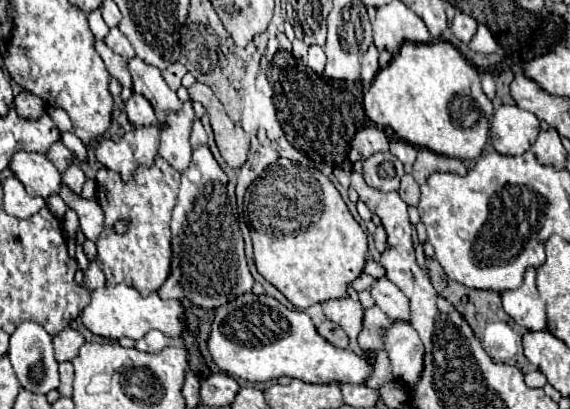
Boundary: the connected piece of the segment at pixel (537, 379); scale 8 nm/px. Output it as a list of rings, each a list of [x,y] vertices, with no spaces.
[[[535,370],[535,372],[525,374],[525,384],[527,384],[529,388],[543,388],[543,386],[547,384],[547,378],[545,378],[539,370]]]

